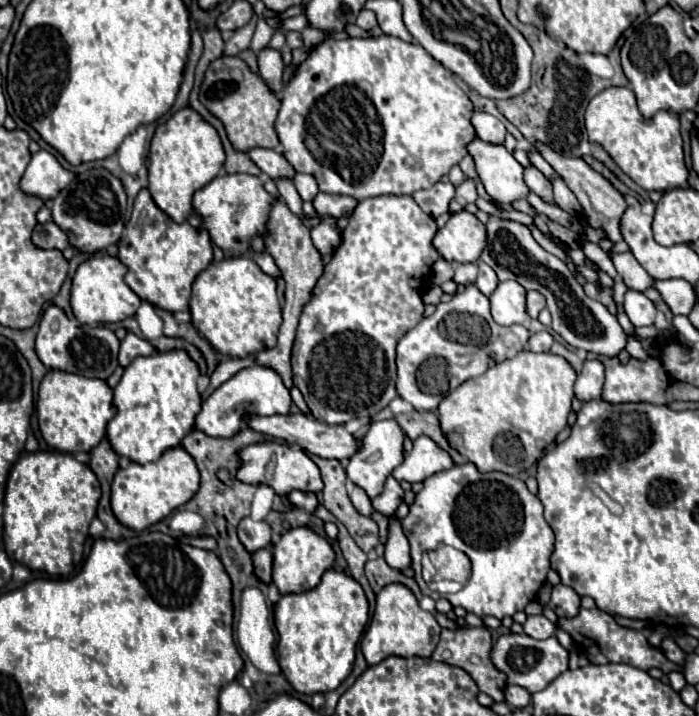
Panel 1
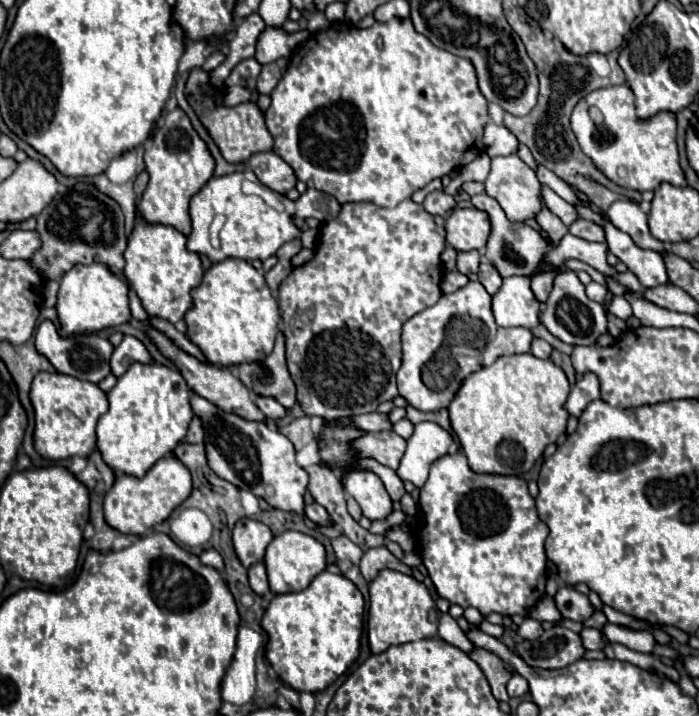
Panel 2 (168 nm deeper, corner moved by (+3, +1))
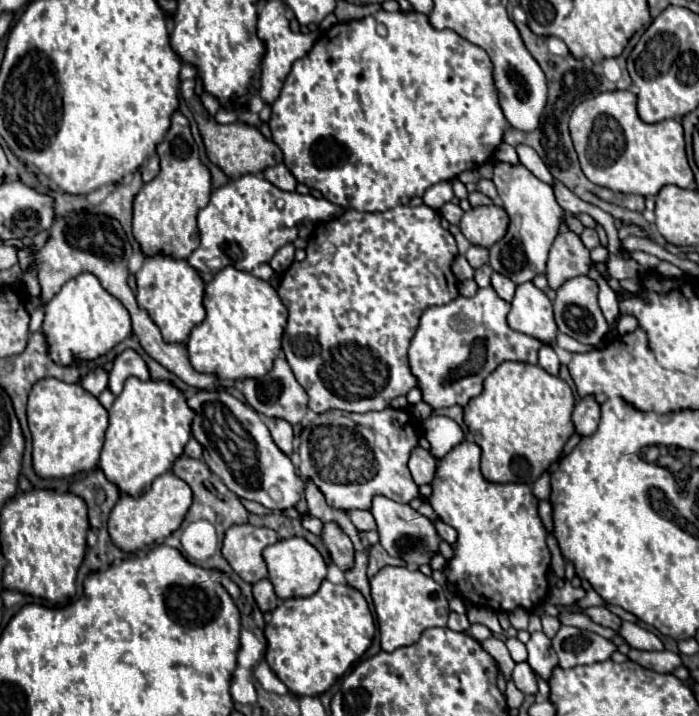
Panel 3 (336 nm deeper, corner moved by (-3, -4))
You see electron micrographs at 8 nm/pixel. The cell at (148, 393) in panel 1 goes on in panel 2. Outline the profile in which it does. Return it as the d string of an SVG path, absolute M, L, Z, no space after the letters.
M134 362L108 392L108 412L100 416L96 436L104 462L116 472L142 478L156 460L170 454L184 440L194 412L190 408L190 388L180 370L164 364Z

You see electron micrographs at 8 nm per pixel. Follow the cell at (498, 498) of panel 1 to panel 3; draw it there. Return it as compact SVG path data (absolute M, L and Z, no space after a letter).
M464 439L464 441L458 443L456 447L452 447L452 451L442 457L442 461L440 461L440 465L438 465L436 479L434 479L434 483L432 483L432 489L434 489L434 493L432 493L432 497L430 497L430 505L434 507L434 511L440 515L440 519L442 519L444 523L452 525L452 527L458 531L458 541L456 541L456 545L454 545L454 553L456 553L456 555L454 555L452 561L448 561L448 567L444 569L446 579L456 587L456 595L462 597L468 605L474 605L474 607L488 607L488 609L492 609L492 611L496 611L496 613L502 613L502 611L508 613L508 611L512 611L512 609L516 609L516 607L524 607L524 609L530 611L530 609L534 609L540 601L544 601L544 597L548 595L546 571L548 571L548 567L550 567L550 551L548 551L548 545L546 545L548 533L546 533L546 529L544 529L544 525L542 525L542 521L540 521L540 517L538 517L538 499L532 495L532 489L530 489L528 485L524 485L524 483L506 483L506 485L502 485L502 483L490 483L490 481L486 481L486 479L480 475L480 447L478 447L474 441L468 441L468 439Z

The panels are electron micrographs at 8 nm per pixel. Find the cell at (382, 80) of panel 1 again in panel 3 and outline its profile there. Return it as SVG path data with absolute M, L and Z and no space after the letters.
M378 11L374 15L364 17L362 21L350 21L346 25L340 25L338 29L332 27L326 31L326 35L314 43L310 53L298 63L294 63L290 75L284 81L284 87L280 91L278 101L272 105L272 117L270 117L270 131L272 141L282 149L284 153L284 165L292 171L298 183L304 183L312 189L318 189L326 199L330 199L336 205L342 205L346 209L358 209L358 211L388 211L396 205L408 205L412 197L422 197L424 191L440 181L456 179L466 169L478 169L484 165L498 145L502 143L502 135L506 129L506 119L500 109L498 89L494 85L494 71L492 61L488 53L470 41L462 39L458 33L444 29L438 31L430 25L428 17L416 11Z

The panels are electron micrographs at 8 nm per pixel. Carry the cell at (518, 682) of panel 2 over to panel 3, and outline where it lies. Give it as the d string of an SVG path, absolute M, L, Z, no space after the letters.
M526 661L516 663L514 671L512 671L512 681L514 685L524 693L524 695L534 695L538 693L538 679L532 671L532 667Z

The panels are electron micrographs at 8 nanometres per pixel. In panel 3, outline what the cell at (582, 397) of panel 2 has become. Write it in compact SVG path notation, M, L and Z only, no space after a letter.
M580 399L572 413L574 431L580 437L594 435L598 429L598 421L600 421L600 405L596 403L596 399Z

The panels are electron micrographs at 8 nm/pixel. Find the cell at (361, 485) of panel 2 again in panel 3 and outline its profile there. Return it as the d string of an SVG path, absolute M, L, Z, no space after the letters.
M378 497L372 503L372 515L374 515L376 523L378 523L380 545L386 549L388 555L404 559L410 567L428 565L430 559L440 551L440 541L442 539L440 539L434 523L428 517L420 515L410 505L402 505L402 503L394 503L392 499Z

